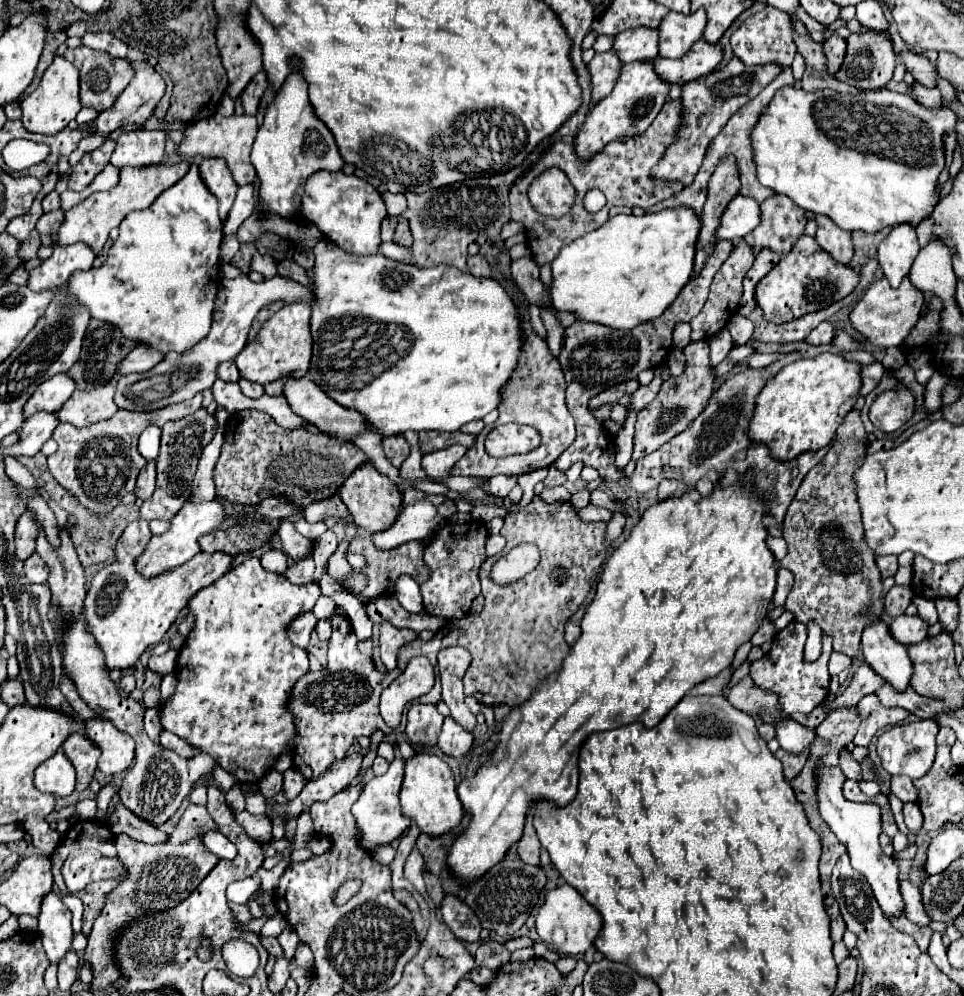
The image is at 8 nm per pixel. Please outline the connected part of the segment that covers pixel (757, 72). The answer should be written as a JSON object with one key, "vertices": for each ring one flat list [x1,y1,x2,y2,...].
{"vertices":[[733,58,727,66,715,70,709,76,703,76,699,80,693,80,683,86,683,106,685,106,685,126,677,132,677,142,671,144,661,158,661,162,653,168,655,178,665,180,681,180,685,186,689,186,703,162,705,150,709,142,721,132,721,128,727,124,727,120,753,96,757,96,771,80,779,76,783,68,779,64,765,64,765,66,747,66,741,64,741,60]]}

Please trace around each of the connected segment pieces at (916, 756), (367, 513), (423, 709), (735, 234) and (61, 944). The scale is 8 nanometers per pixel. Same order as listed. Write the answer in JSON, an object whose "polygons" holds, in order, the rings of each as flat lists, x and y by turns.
{"polygons":[[[917,720,911,724,897,724,891,730,883,732,877,738,877,754,881,758,881,766,889,774,905,774,911,780,919,780,933,766,937,730,939,730,939,724,935,720]],[[371,462,361,464,361,468,357,468,357,472,353,472,353,476,343,482,343,486,339,488,339,496,353,516,353,522,367,528,369,532,379,532,391,526,401,510,401,488,397,488,397,484,391,482,385,474,377,472]],[[413,704,407,712,407,730,405,730,407,740,419,750,433,748,437,746,441,724,443,724,443,716,435,706]],[[739,194,737,198,733,198,729,202,727,210,723,212,721,226,717,228,717,238,719,240,731,240,731,242,741,240,753,228,757,228,759,220,761,220,759,202,751,196]],[[57,892,47,894,41,904,39,932,49,962,59,964,59,960,71,950,73,930,71,930,71,912,63,906]]]}

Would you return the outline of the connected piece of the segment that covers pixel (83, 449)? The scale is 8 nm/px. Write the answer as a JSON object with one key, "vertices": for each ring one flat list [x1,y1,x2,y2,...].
{"vertices":[[201,394,185,400,185,404,173,404,163,410,143,412,143,410,119,410,109,420,91,424,89,428,73,428,73,424,59,424,53,432,59,444,57,452,49,456,49,472,55,480,65,486,73,496,81,500,83,506,95,512,107,512,121,502,121,498,135,488,139,470,145,466,145,458,137,452,137,440,145,426,163,426,167,420,183,418,197,408,201,408]]}

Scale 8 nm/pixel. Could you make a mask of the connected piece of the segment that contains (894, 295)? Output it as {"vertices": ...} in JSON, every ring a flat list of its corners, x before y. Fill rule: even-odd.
{"vertices":[[905,276,905,280,901,282,899,288,891,288,889,282,885,278,881,278,855,304,855,308,851,312,851,322,875,346,883,346,883,348,901,346,903,340,907,338,907,334,911,332,911,328,917,324,923,304,925,304,923,292,913,288,913,284,909,284,909,276]]}

